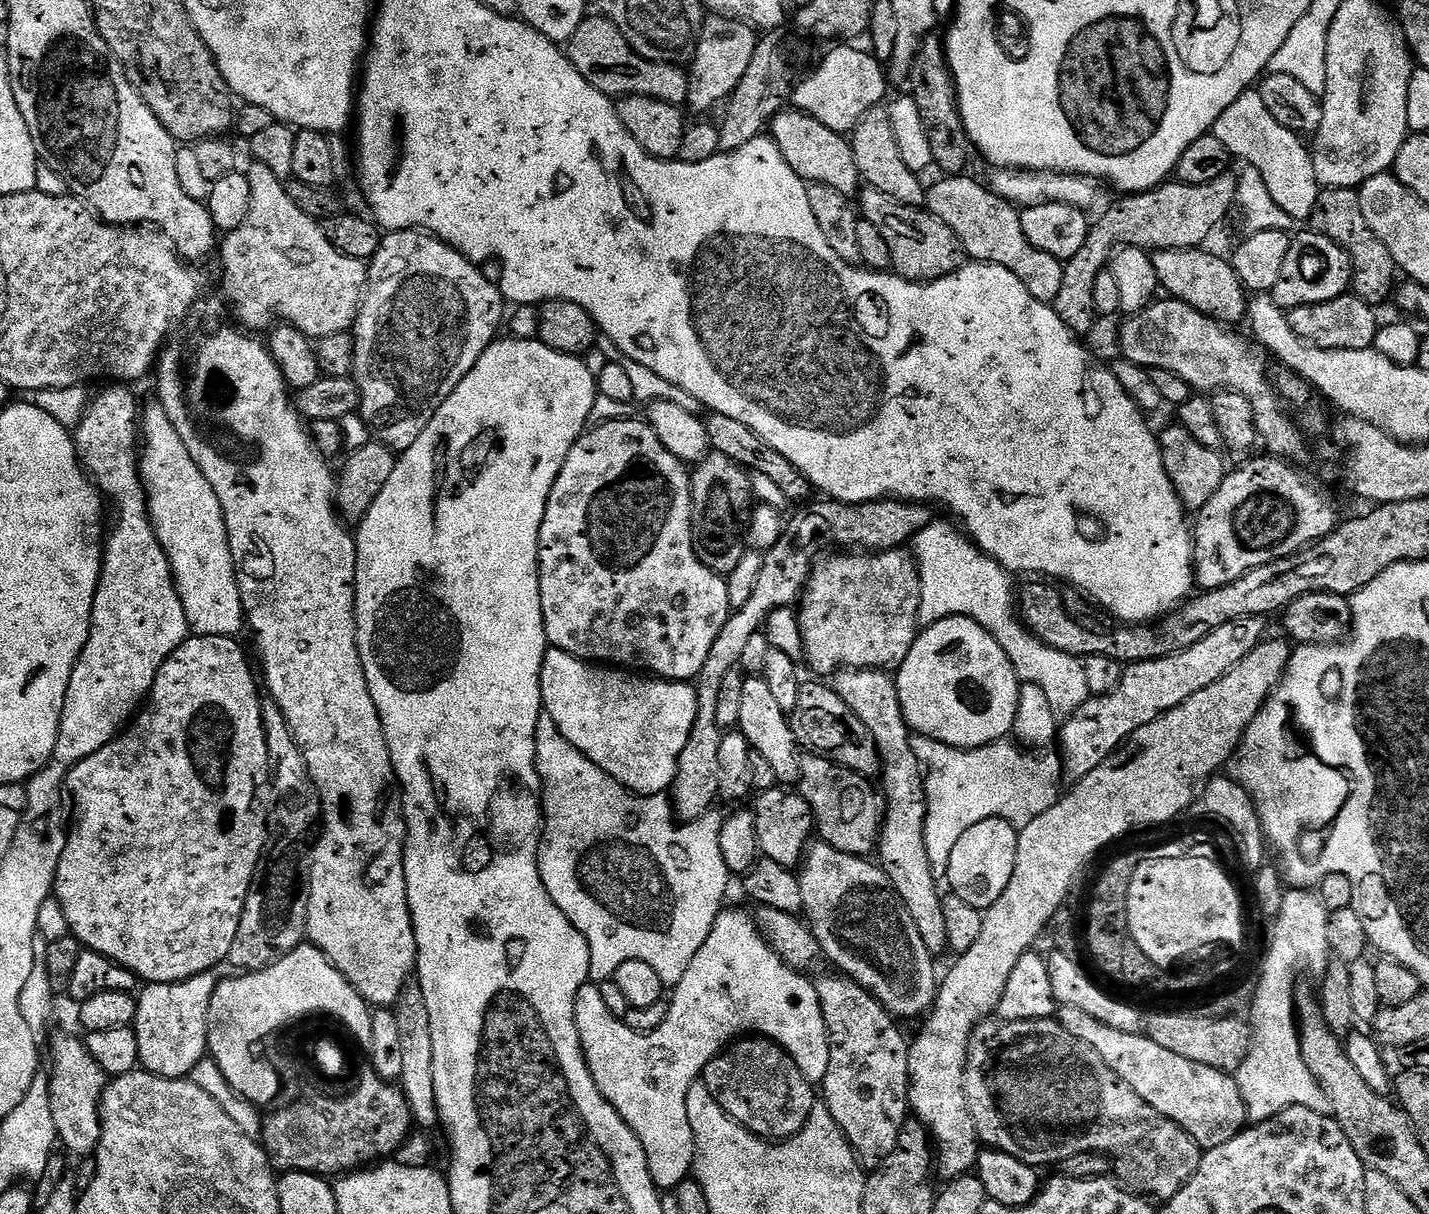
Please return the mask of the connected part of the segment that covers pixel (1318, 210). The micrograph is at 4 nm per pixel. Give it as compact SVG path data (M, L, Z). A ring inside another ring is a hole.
M1326 188L1320 193L1316 205L1312 210L1310 221L1311 231L1330 238L1346 254L1352 263L1352 286L1351 291L1360 296L1373 306L1389 303L1394 289L1397 287L1398 269L1394 258L1390 258L1390 250L1382 246L1378 234L1370 230L1366 218L1362 214L1362 202L1360 193L1355 188Z

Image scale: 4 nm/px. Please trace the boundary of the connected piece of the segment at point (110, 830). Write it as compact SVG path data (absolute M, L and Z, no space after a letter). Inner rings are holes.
M189 635L184 644L178 646L178 650L174 650L174 654L170 654L170 658L166 658L164 665L158 670L158 678L154 678L151 693L135 719L116 739L102 746L102 750L90 754L90 758L75 764L68 772L66 788L70 793L70 808L74 815L70 820L66 850L62 850L62 858L56 870L56 901L60 903L62 910L66 910L69 933L87 951L110 958L115 964L130 970L141 981L150 984L173 984L179 980L188 980L203 972L219 969L219 964L223 965L227 961L230 946L234 946L234 938L238 934L238 922L246 906L246 894L250 890L254 870L270 840L268 788L270 792L274 781L260 709L262 697L256 689L257 673L256 676L252 673L248 656L240 649L240 642L231 636Z

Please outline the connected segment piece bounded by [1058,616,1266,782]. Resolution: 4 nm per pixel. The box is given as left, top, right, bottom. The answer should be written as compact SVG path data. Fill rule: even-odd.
M1262 616L1238 618L1234 622L1226 622L1226 626L1218 626L1218 630L1206 634L1202 642L1186 650L1157 660L1139 660L1136 664L1127 665L1114 690L1101 696L1089 695L1088 701L1069 720L1063 721L1058 732L1063 779L1075 782L1086 778L1090 770L1097 768L1106 757L1132 737L1134 730L1154 722L1154 718L1186 702L1190 694L1206 690L1210 682L1218 682L1218 678L1238 666L1238 662L1242 662L1242 658L1246 658L1250 650L1262 643L1266 636L1264 624L1266 620Z

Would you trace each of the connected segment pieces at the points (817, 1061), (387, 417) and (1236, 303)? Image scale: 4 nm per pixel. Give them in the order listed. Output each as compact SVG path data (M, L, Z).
M728 906L718 914L706 942L702 942L702 950L694 954L694 962L690 962L686 978L682 978L682 982L671 993L666 1022L662 1022L662 1026L658 1026L658 1030L650 1035L643 1036L630 1030L623 1019L610 1014L595 983L586 983L582 990L578 990L576 1025L588 1069L606 1102L618 1110L618 1114L640 1140L657 1189L674 1190L693 1175L696 1147L694 1134L690 1130L690 1118L686 1114L686 1094L690 1094L690 1086L703 1077L704 1067L737 1038L759 1034L763 1039L772 1040L782 1046L790 1058L794 1058L798 1070L802 1070L813 1086L823 1085L826 1070L830 1070L828 1027L815 983L811 979L808 981L808 978L805 973L791 968L772 949L760 931L760 925L751 915L747 916Z
M409 230L406 232L389 232L380 241L380 249L370 260L370 272L373 277L384 276L381 280L373 279L369 283L365 293L364 300L360 304L360 312L356 315L356 322L352 325L350 331L354 340L354 362L352 363L352 374L350 379L358 386L360 391L360 406L358 414L366 422L366 426L372 431L373 437L379 443L391 448L393 452L399 454L405 452L414 442L418 442L418 434L430 426L430 418L450 398L450 394L470 374L472 367L482 358L482 354L487 350L493 340L497 339L496 332L506 320L506 301L504 295L500 293L499 287L492 284L479 272L477 265L473 261L467 260L456 248L444 243L443 240L437 240L435 236L423 230Z
M1199 247L1151 253L1154 274L1158 274L1160 288L1168 291L1165 293L1171 299L1194 306L1194 310L1212 317L1221 325L1236 326L1232 324L1243 321L1248 315L1250 293L1225 257L1223 260L1212 252L1204 251L1208 250Z

